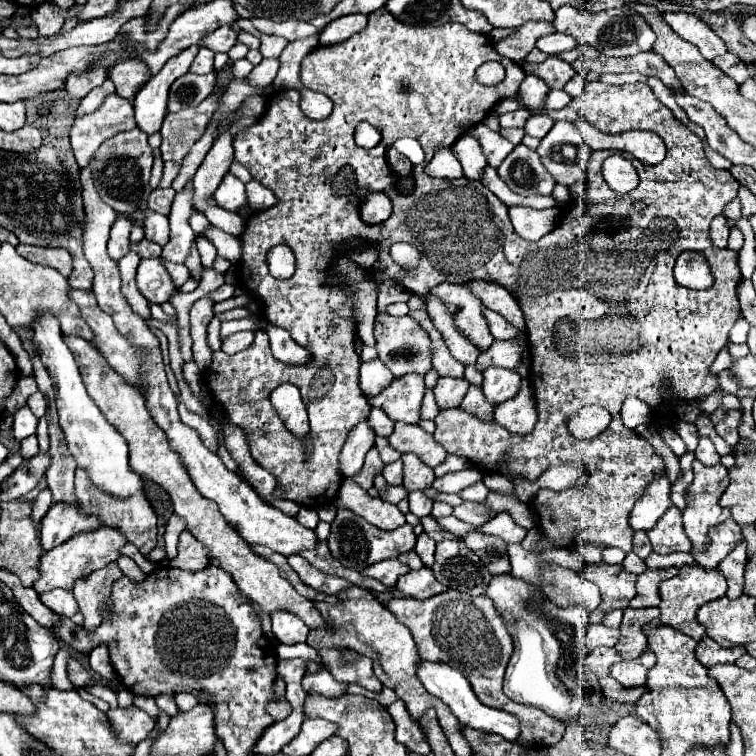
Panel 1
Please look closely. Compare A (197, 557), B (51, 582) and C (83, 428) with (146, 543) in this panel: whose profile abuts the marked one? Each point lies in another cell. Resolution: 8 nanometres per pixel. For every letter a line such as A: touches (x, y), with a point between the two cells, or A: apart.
A: apart
B: touches (118, 529)
C: touches (104, 490)

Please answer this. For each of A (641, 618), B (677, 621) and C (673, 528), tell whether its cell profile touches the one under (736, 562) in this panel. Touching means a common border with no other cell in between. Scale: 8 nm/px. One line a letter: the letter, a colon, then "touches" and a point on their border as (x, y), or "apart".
A: apart
B: touches (725, 579)
C: apart

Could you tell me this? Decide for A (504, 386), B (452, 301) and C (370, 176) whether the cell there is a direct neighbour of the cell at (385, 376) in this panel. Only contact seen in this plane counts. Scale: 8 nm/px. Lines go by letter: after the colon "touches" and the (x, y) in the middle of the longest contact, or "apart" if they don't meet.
A: apart
B: apart
C: touches (358, 382)

